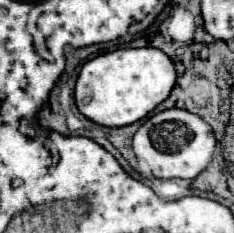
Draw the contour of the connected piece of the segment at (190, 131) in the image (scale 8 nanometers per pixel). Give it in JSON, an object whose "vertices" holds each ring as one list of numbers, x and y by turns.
{"vertices":[[179,108,163,110,147,118,133,136,133,152,137,160,149,164,155,178,195,178,211,162,213,150,215,136,211,126,203,118]]}

